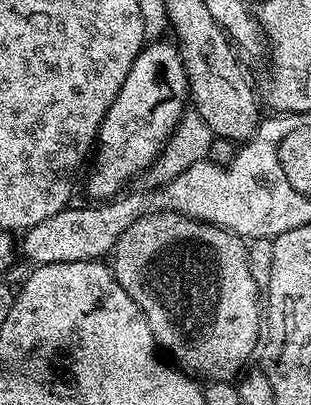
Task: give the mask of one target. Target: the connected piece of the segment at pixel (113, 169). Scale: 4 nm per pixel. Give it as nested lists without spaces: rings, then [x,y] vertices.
[[[152,41],[140,52],[134,61],[130,73],[126,73],[126,81],[122,81],[122,89],[118,97],[114,97],[114,105],[106,113],[100,126],[98,142],[94,147],[96,164],[88,175],[88,195],[92,201],[108,201],[119,196],[125,190],[124,186],[135,175],[143,176],[152,163],[168,144],[168,138],[176,132],[176,126],[183,118],[186,104],[189,102],[188,74],[180,56],[179,46],[175,42]]]

